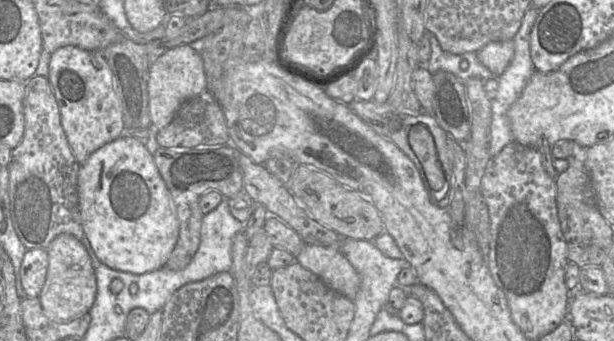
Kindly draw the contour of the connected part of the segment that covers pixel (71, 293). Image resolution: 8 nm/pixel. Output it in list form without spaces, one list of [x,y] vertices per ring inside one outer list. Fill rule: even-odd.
[[[70,234],[56,236],[47,252],[47,276],[38,298],[47,318],[56,323],[68,323],[87,314],[93,306],[97,294],[95,270],[85,246]]]

